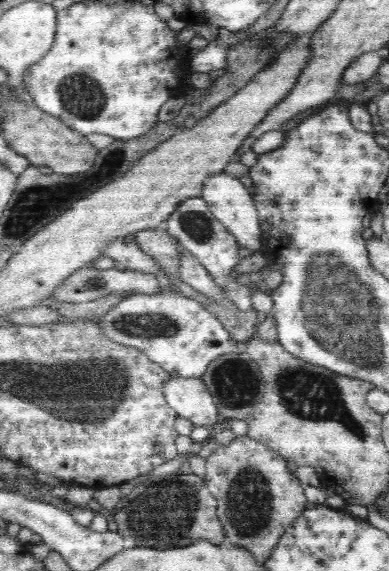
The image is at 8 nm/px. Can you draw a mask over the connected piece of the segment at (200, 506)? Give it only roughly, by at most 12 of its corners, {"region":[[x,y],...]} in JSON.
{"region":[[184,469],[114,517],[136,547],[224,541],[205,479]]}

